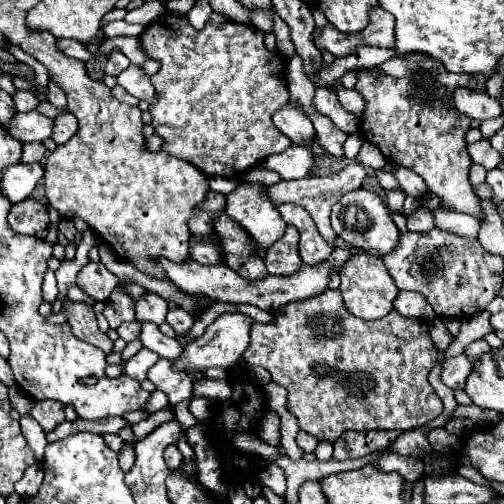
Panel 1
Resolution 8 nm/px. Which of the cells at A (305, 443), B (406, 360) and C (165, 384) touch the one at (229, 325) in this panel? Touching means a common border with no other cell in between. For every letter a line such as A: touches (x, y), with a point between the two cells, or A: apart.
A: apart
B: touches (249, 342)
C: touches (178, 368)

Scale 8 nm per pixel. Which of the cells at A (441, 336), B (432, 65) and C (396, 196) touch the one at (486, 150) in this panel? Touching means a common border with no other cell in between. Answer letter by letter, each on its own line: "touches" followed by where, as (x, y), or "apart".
A: apart
B: touches (469, 154)
C: apart

